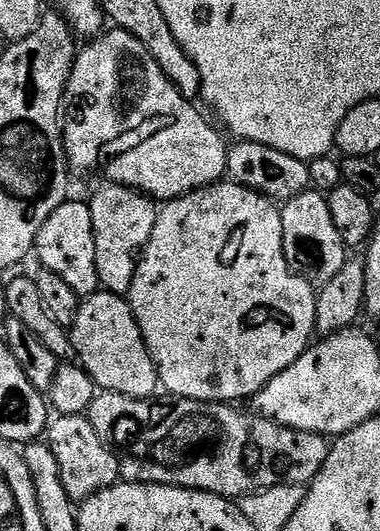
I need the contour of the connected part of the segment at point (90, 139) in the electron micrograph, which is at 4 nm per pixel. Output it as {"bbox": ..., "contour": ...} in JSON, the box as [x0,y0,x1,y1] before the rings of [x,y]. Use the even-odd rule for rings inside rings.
{"bbox":[61,29,228,201],"contour":[[[117,29],[103,30],[87,43],[90,44],[74,56],[61,122],[62,140],[71,168],[78,172],[99,167],[111,184],[133,187],[155,201],[180,199],[219,182],[226,175],[228,143],[222,140],[223,132],[217,126],[214,128],[191,100],[180,97],[172,81],[164,77],[160,65],[152,61],[152,53],[148,53],[132,33]]]}

